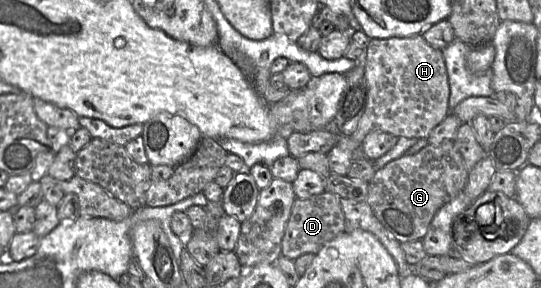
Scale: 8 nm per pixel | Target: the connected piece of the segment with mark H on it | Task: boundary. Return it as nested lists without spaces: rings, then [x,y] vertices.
[[[421,35],[408,37],[372,38],[365,50],[365,78],[368,85],[366,109],[357,129],[343,137],[327,154],[331,173],[345,176],[353,162],[353,152],[361,149],[367,134],[373,131],[390,133],[396,137],[425,138],[450,113],[450,87],[442,52],[429,45]]]

